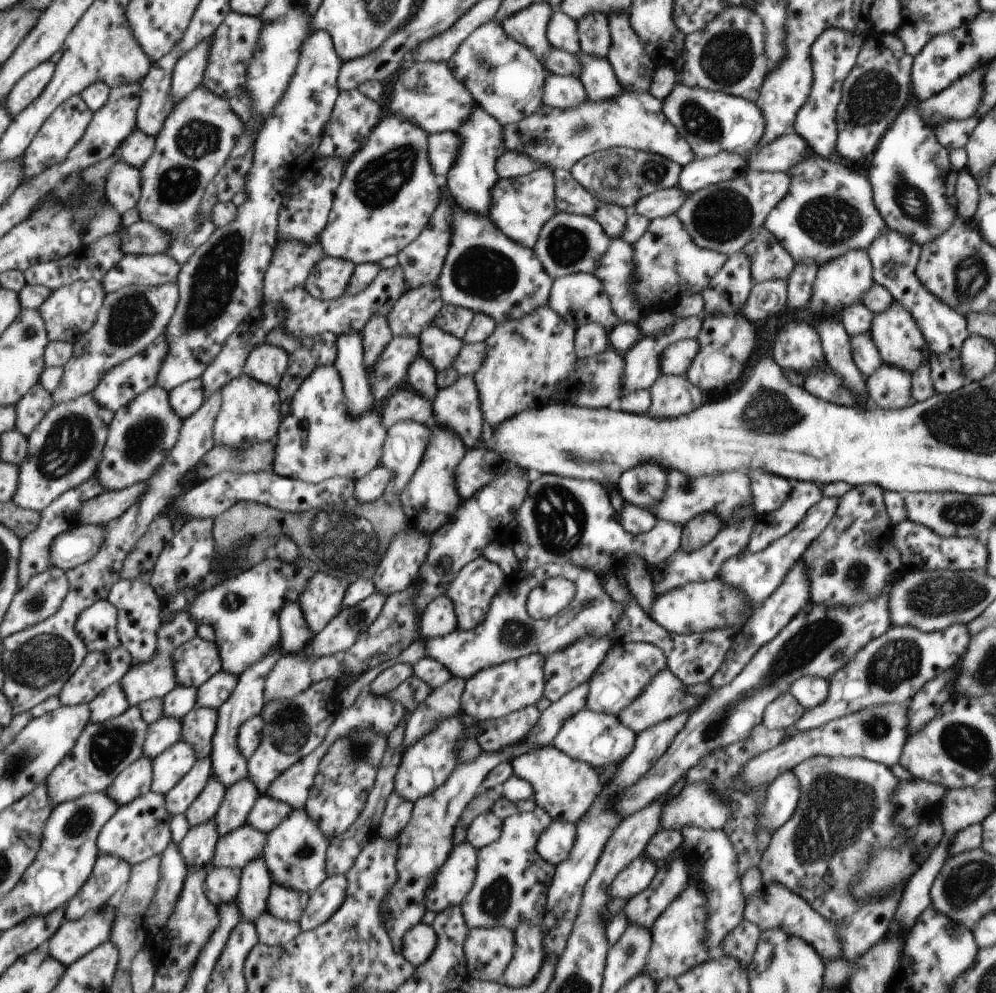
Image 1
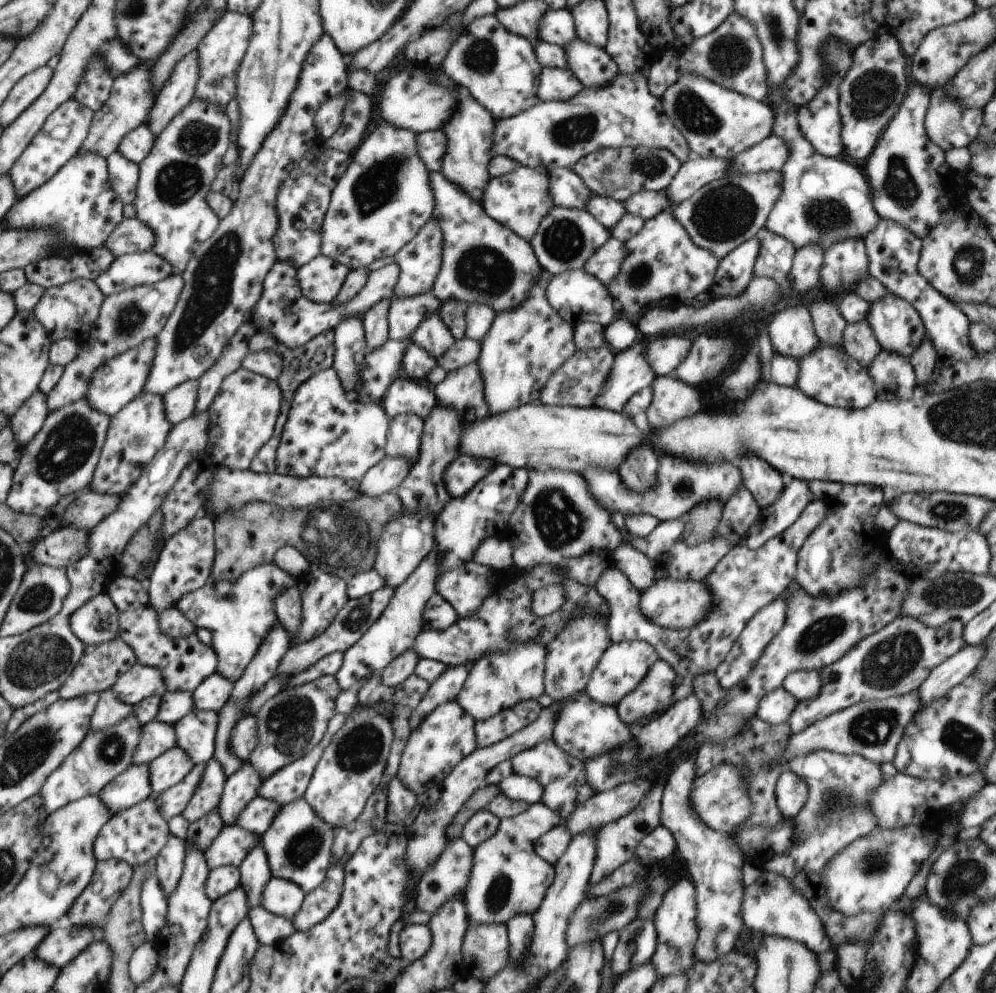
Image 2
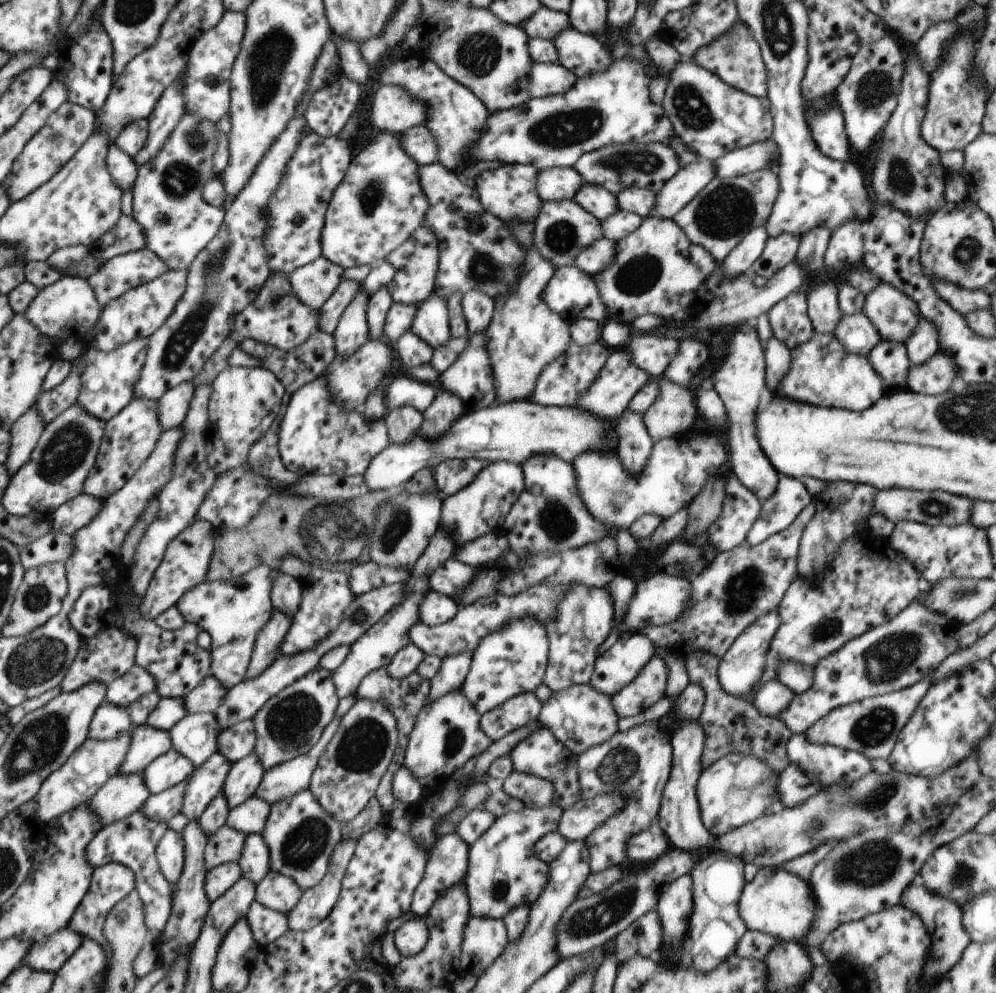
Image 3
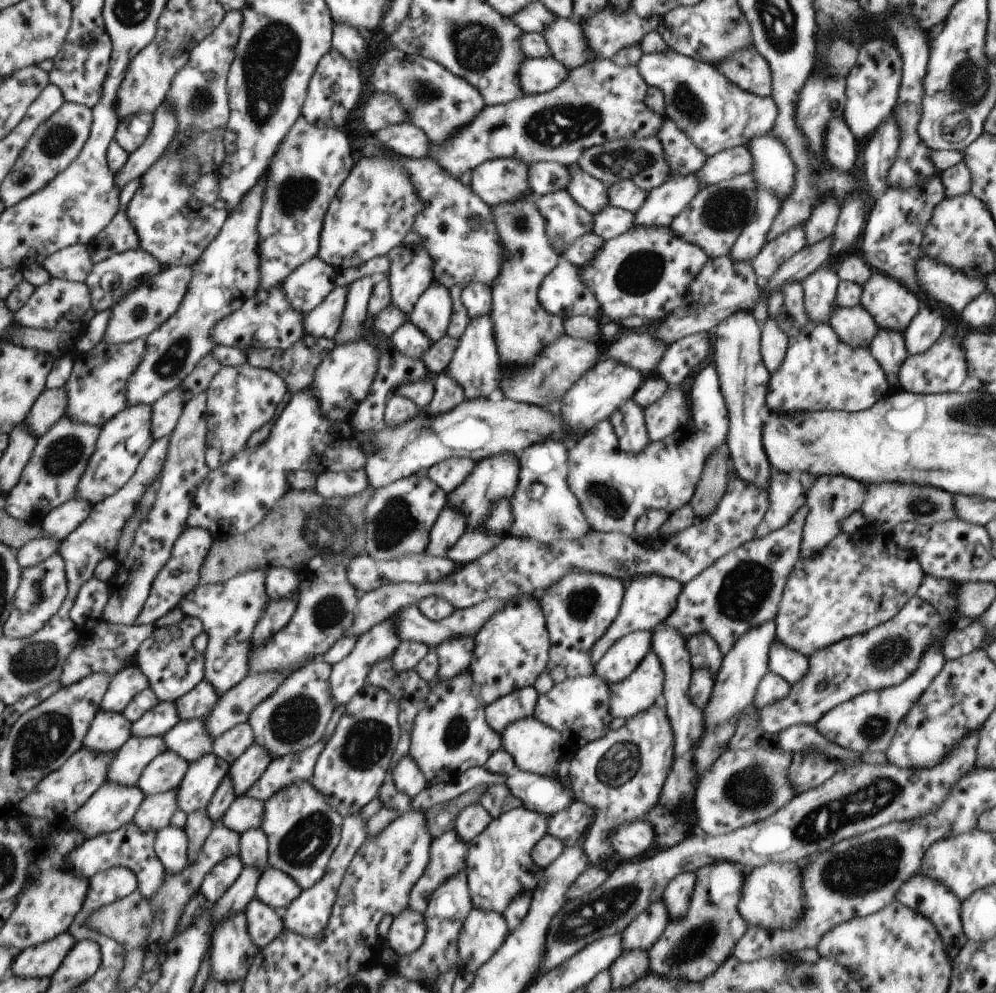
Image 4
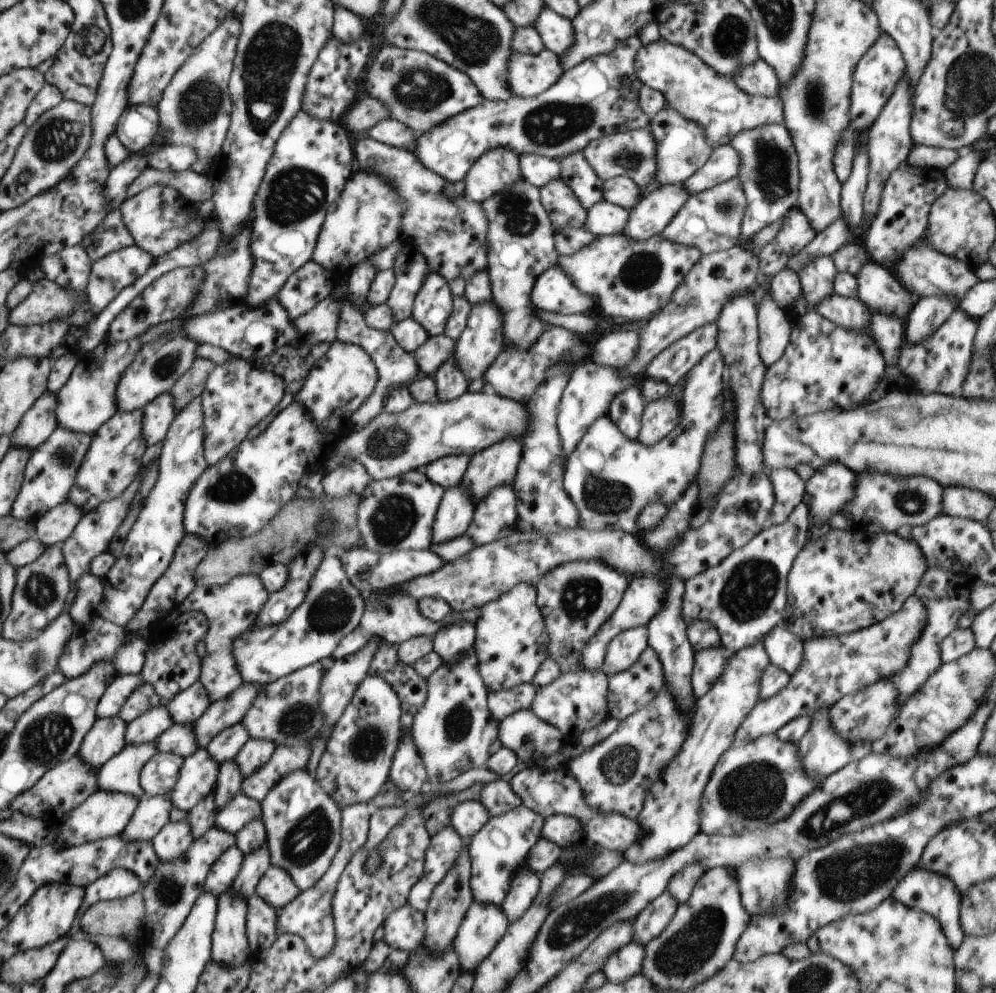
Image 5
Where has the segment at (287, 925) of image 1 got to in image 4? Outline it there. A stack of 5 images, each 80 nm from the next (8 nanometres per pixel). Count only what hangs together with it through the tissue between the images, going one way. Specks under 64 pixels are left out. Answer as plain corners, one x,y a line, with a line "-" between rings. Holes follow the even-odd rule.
252,899
245,908
247,927
252,942
262,950
267,947
282,931
284,923
271,906
261,900

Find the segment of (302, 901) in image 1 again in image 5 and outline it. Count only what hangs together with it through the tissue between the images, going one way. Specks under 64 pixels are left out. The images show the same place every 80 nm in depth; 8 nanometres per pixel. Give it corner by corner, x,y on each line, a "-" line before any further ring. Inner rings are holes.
272,864
266,869
255,888
255,894
275,909
284,908
300,892
291,876
284,869

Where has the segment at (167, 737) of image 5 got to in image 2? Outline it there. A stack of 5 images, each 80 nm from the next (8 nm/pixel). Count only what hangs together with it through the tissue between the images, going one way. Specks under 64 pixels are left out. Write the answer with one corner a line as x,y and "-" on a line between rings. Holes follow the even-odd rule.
192,708
175,725
176,746
190,755
193,764
207,763
215,751
218,713

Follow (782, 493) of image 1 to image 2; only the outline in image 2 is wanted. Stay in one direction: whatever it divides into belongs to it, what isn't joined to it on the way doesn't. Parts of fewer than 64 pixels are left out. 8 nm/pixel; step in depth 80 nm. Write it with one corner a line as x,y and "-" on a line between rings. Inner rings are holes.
750,452
741,455
737,466
742,473
744,488
752,493
761,509
769,507
780,498
786,480
773,466

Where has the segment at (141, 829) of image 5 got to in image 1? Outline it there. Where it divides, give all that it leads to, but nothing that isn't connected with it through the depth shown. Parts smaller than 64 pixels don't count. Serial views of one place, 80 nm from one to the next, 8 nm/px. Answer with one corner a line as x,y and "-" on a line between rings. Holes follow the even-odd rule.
206,757
197,759
193,767
164,796
168,812
174,816
185,813
196,797
206,788
212,774
212,763

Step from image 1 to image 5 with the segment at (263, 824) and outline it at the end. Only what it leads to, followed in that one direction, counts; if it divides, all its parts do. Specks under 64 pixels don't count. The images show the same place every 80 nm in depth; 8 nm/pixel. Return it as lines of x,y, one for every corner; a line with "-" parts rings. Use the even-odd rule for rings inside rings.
240,792
225,807
218,810
215,826
235,835
249,822
260,819
262,815
261,802

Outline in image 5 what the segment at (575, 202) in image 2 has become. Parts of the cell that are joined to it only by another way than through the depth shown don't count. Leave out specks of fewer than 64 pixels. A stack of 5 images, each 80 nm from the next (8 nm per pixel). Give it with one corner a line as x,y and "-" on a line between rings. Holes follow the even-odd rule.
520,155
520,168
524,180
541,189
549,182
561,178
561,166
558,159
549,159
540,155

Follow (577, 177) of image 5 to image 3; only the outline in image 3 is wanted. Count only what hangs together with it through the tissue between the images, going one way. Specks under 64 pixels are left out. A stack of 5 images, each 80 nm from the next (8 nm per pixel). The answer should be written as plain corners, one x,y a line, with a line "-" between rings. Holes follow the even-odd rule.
586,182
575,194
575,201
599,221
606,220
620,210
617,198
610,191
602,187
589,185

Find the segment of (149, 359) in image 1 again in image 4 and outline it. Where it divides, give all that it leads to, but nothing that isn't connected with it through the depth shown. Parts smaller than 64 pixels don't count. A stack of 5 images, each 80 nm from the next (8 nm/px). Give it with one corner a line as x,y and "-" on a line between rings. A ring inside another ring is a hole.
143,338
117,345
101,341
85,354
75,354
73,371
64,386
68,397
65,415
81,423
103,425
115,414
124,410
127,407
128,380
141,363
146,343

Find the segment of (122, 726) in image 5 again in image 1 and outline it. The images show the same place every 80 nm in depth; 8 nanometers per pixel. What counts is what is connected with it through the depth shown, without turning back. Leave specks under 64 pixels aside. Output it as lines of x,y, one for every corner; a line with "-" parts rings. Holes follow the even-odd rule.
120,681
105,688
89,703
92,722
101,723
108,719
114,719
128,711
129,701
126,692
123,691

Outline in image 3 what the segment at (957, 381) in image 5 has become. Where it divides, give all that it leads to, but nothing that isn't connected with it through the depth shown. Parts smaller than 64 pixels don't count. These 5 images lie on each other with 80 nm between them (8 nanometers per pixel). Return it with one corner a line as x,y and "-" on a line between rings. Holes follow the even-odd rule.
943,351
936,353
920,366
911,365
907,386
910,391
925,395
937,395
946,392
958,379
957,366

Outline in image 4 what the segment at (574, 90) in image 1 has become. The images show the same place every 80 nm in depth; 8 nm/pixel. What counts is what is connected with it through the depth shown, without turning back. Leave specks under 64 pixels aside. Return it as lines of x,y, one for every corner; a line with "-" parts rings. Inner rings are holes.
526,57
519,68
519,81
525,95
541,95
554,90
568,76
569,70
554,57

